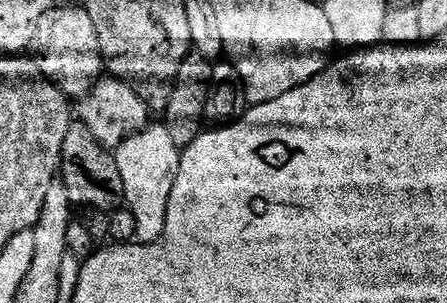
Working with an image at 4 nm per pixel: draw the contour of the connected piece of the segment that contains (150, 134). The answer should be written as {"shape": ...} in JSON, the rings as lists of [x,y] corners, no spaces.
{"shape":[[[152,123],[132,134],[114,150],[118,172],[122,174],[124,188],[124,205],[134,215],[136,241],[148,245],[158,235],[162,235],[162,227],[166,227],[166,207],[170,199],[170,191],[174,191],[174,179],[178,175],[181,149],[170,139],[170,131],[162,123]]]}

